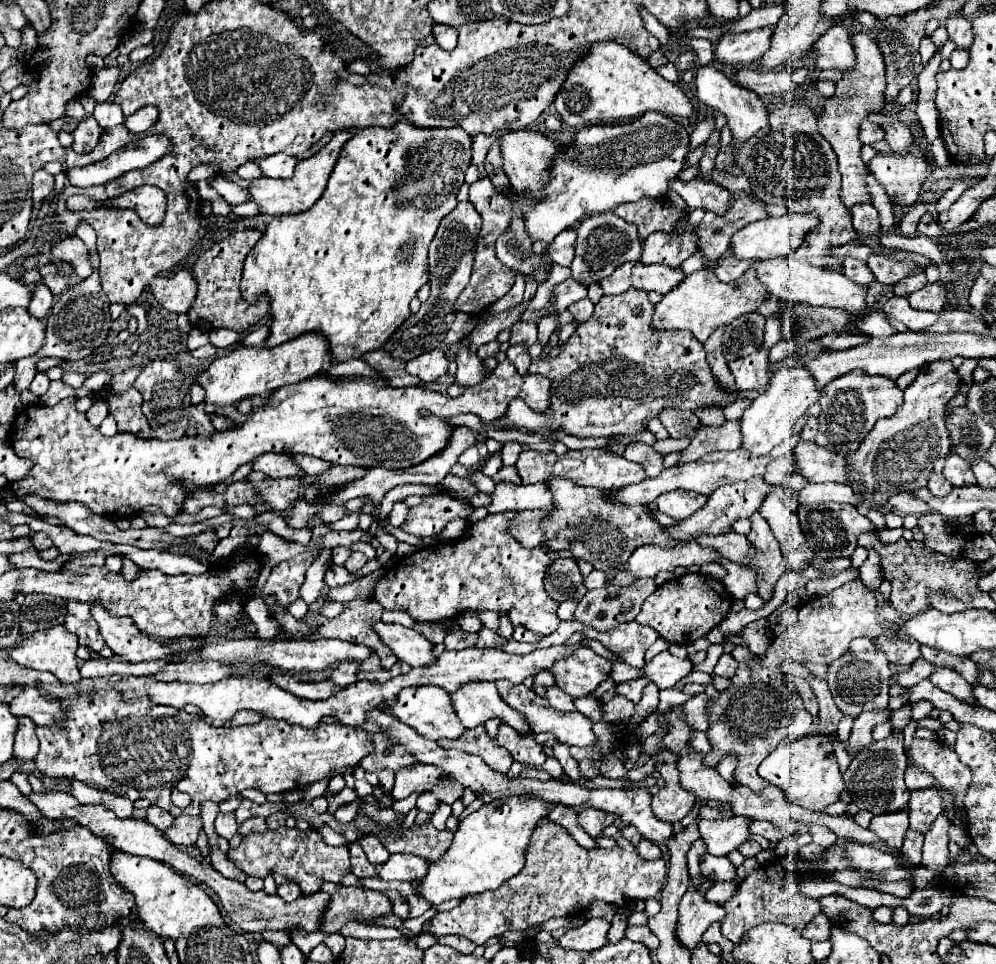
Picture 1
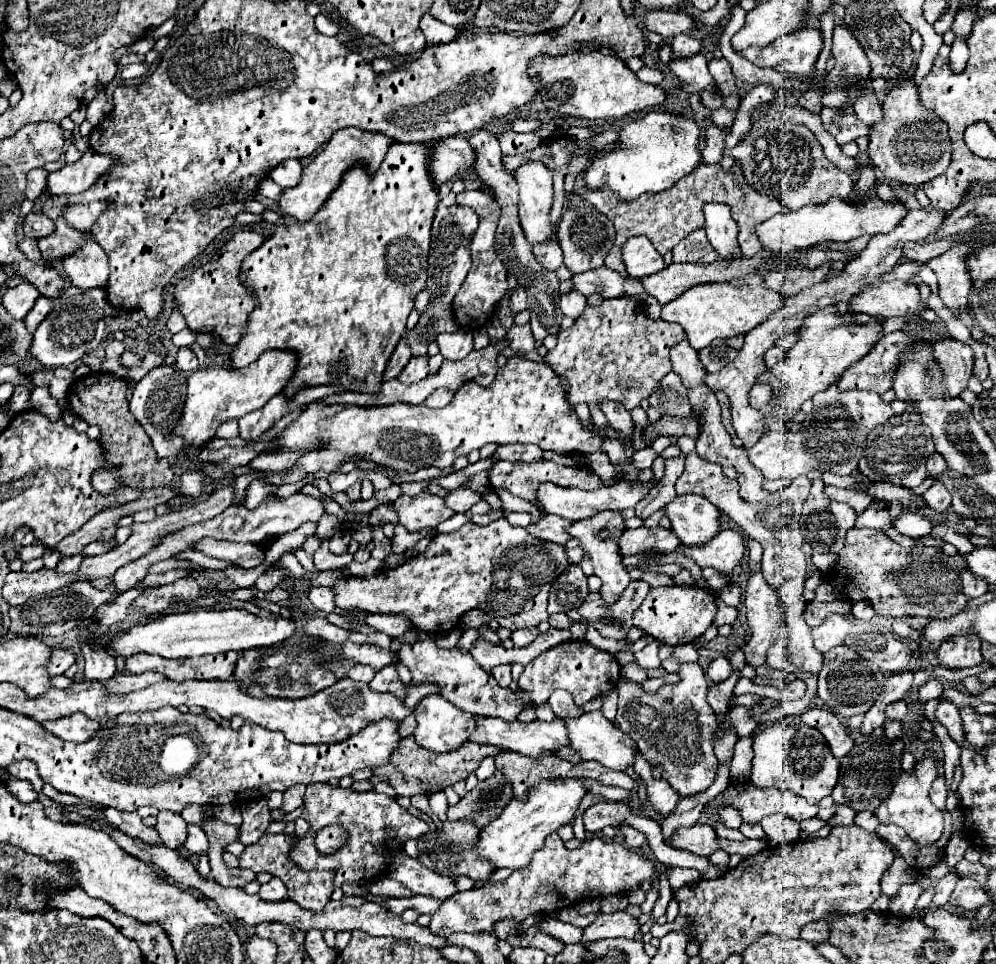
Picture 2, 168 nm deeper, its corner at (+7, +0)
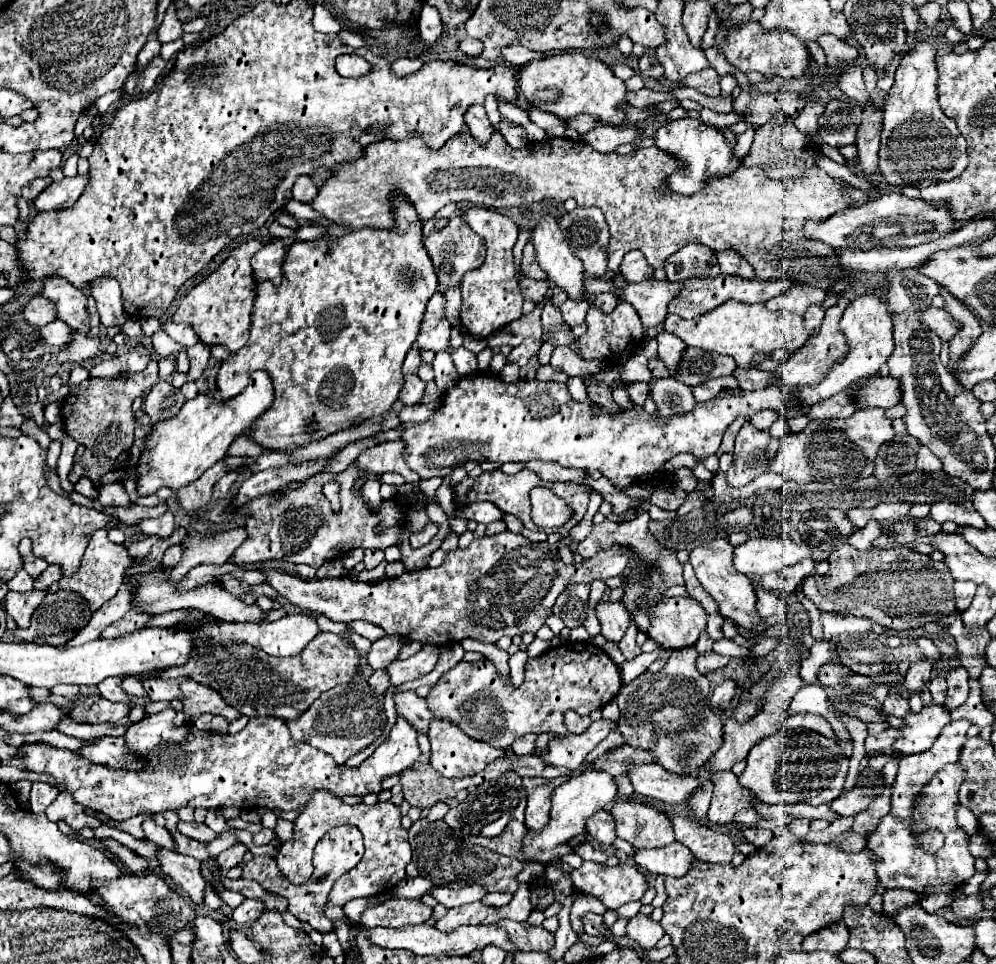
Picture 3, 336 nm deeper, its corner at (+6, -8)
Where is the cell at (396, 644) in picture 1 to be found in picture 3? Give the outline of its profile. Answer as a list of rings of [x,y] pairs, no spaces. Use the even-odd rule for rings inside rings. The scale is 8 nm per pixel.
[[[566,642],[550,648],[526,664],[526,680],[520,688],[504,684],[496,668],[488,660],[458,662],[452,670],[444,672],[426,696],[430,712],[438,718],[452,720],[476,738],[492,744],[494,748],[508,750],[510,744],[528,734],[552,732],[566,734],[562,714],[572,708],[586,716],[600,708],[600,692],[606,692],[606,704],[620,692],[620,668],[592,642]]]

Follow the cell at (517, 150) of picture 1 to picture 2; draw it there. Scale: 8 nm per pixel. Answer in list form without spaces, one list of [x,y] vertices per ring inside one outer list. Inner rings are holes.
[[[527,162],[515,170],[519,184],[519,218],[529,244],[543,244],[555,238],[555,224],[549,218],[553,206],[553,172],[543,162]]]

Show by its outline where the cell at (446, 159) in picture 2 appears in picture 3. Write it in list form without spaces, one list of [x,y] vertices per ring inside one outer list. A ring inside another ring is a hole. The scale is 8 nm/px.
[[[460,132],[452,136],[440,150],[428,148],[420,138],[410,140],[380,140],[362,150],[362,156],[354,162],[342,162],[330,178],[324,180],[324,184],[318,188],[316,198],[310,202],[310,206],[324,216],[326,220],[334,222],[340,228],[358,230],[364,226],[372,228],[390,228],[392,226],[392,208],[388,204],[388,196],[396,192],[404,192],[408,200],[412,200],[418,216],[422,220],[432,218],[444,204],[448,202],[472,202],[486,208],[508,208],[508,206],[528,206],[542,200],[556,200],[564,202],[570,198],[576,198],[578,206],[598,206],[606,222],[610,226],[610,246],[608,246],[608,270],[618,272],[620,262],[626,252],[632,248],[642,248],[646,260],[654,268],[664,268],[664,262],[668,256],[678,252],[686,244],[702,242],[714,252],[724,248],[736,248],[748,264],[752,264],[756,278],[760,280],[778,280],[778,278],[792,278],[802,284],[818,286],[818,288],[830,288],[836,280],[844,274],[840,268],[836,268],[836,260],[832,260],[834,248],[812,242],[812,246],[798,246],[798,232],[804,224],[804,220],[826,220],[834,212],[848,208],[852,204],[864,204],[864,196],[852,188],[846,182],[838,182],[830,178],[820,168],[806,170],[804,176],[794,180],[770,180],[766,174],[752,166],[740,166],[732,174],[724,178],[712,180],[708,186],[704,186],[698,194],[692,196],[676,196],[676,194],[660,194],[660,184],[668,172],[676,168],[676,162],[666,152],[660,152],[656,146],[634,150],[628,154],[602,154],[596,152],[592,146],[580,140],[570,138],[552,138],[538,144],[530,144],[520,150],[512,150],[504,138],[494,132],[492,140],[484,146],[476,144],[472,134]]]

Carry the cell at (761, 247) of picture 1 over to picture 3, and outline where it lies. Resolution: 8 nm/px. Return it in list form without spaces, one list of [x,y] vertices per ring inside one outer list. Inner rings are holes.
[[[882,194],[876,200],[868,200],[862,206],[844,208],[826,220],[808,220],[802,228],[802,234],[808,240],[824,242],[832,248],[850,248],[850,250],[870,250],[870,248],[894,248],[894,246],[912,246],[928,240],[936,240],[952,232],[954,222],[948,216],[948,210],[940,204],[928,204],[924,200],[912,200],[904,194]]]

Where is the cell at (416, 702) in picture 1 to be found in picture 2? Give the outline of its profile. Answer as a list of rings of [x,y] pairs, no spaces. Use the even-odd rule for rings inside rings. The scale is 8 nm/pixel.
[[[437,694],[425,696],[417,704],[415,716],[415,740],[423,748],[437,754],[447,754],[461,748],[475,732],[475,718],[467,718],[467,712],[455,708],[451,702]]]

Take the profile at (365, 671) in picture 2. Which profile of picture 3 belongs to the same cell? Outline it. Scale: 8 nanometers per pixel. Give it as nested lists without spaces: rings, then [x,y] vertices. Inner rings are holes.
[[[376,670],[368,680],[366,680],[376,694],[384,694],[388,688],[390,688],[390,680],[388,680],[388,674],[386,670]]]

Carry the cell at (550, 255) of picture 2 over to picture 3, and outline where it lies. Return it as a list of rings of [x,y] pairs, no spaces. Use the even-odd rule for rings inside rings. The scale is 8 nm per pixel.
[[[528,242],[526,248],[524,248],[522,274],[528,276],[528,278],[534,278],[534,280],[546,280],[546,278],[548,278],[548,274],[542,272],[542,268],[536,264],[536,256],[534,256],[534,250],[532,250],[532,244],[530,244],[530,242]]]

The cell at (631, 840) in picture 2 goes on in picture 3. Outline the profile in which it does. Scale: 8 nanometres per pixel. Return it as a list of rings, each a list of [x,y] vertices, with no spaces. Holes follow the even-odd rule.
[[[616,802],[610,810],[616,818],[618,838],[638,848],[662,848],[674,842],[672,822],[666,814],[636,802]]]

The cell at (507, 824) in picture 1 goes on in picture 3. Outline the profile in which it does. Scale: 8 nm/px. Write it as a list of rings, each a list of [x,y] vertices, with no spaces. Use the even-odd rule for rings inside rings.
[[[584,770],[580,776],[574,776],[570,778],[568,782],[564,782],[562,786],[558,786],[550,800],[552,800],[552,808],[550,808],[550,818],[548,818],[548,824],[540,830],[540,832],[532,832],[528,830],[524,840],[522,840],[522,856],[524,860],[530,860],[534,858],[538,852],[544,852],[544,850],[552,850],[556,848],[558,844],[566,844],[570,842],[574,836],[578,836],[580,832],[584,832],[584,826],[586,826],[586,820],[596,814],[598,810],[604,810],[612,804],[612,800],[616,798],[616,784],[612,780],[610,774],[606,772],[598,772],[598,770]]]

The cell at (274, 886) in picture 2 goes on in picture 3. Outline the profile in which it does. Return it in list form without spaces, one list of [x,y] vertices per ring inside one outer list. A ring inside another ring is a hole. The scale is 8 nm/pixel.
[[[246,898],[238,908],[234,908],[232,912],[232,920],[236,924],[250,924],[256,918],[260,918],[260,914],[266,910],[264,902],[258,898]]]

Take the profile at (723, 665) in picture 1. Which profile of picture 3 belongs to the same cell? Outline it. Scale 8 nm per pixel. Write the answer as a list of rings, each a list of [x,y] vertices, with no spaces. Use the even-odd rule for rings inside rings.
[[[724,680],[722,684],[718,684],[712,692],[712,700],[710,704],[718,710],[726,710],[726,706],[730,704],[730,700],[734,698],[736,694],[736,682],[734,680]]]

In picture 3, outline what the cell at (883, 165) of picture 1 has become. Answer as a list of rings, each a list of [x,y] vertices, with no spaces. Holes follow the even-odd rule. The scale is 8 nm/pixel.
[[[918,44],[906,54],[896,68],[896,82],[884,100],[882,140],[880,140],[880,174],[892,186],[928,188],[930,184],[956,178],[968,164],[966,140],[952,118],[944,116],[936,94],[936,48]]]

